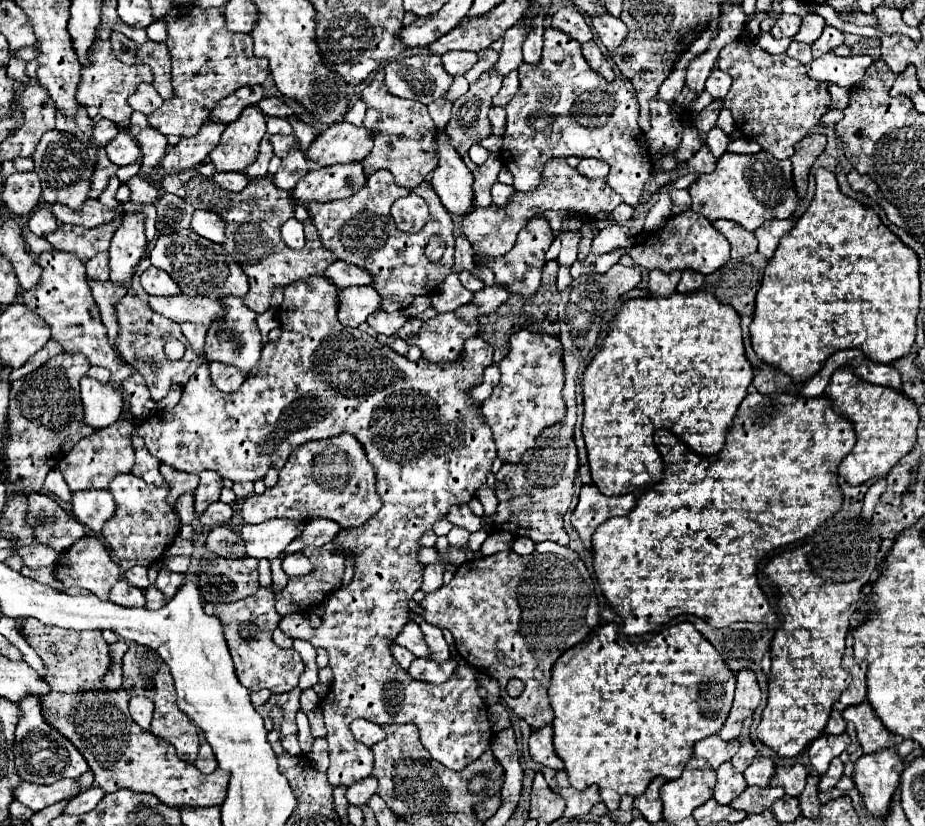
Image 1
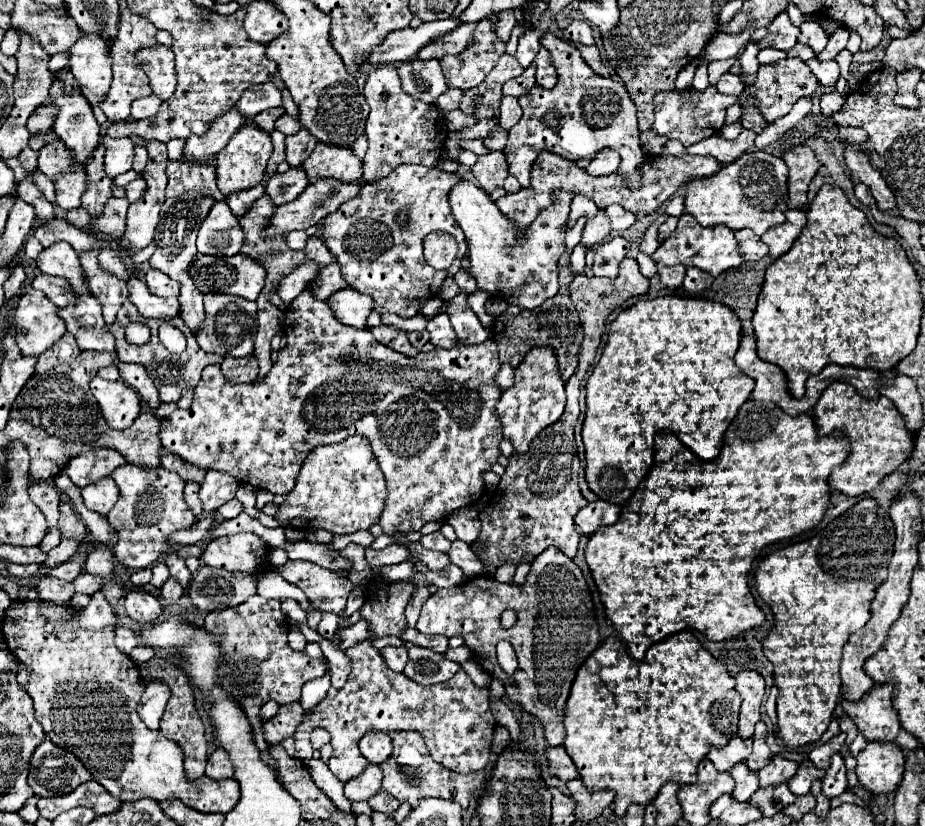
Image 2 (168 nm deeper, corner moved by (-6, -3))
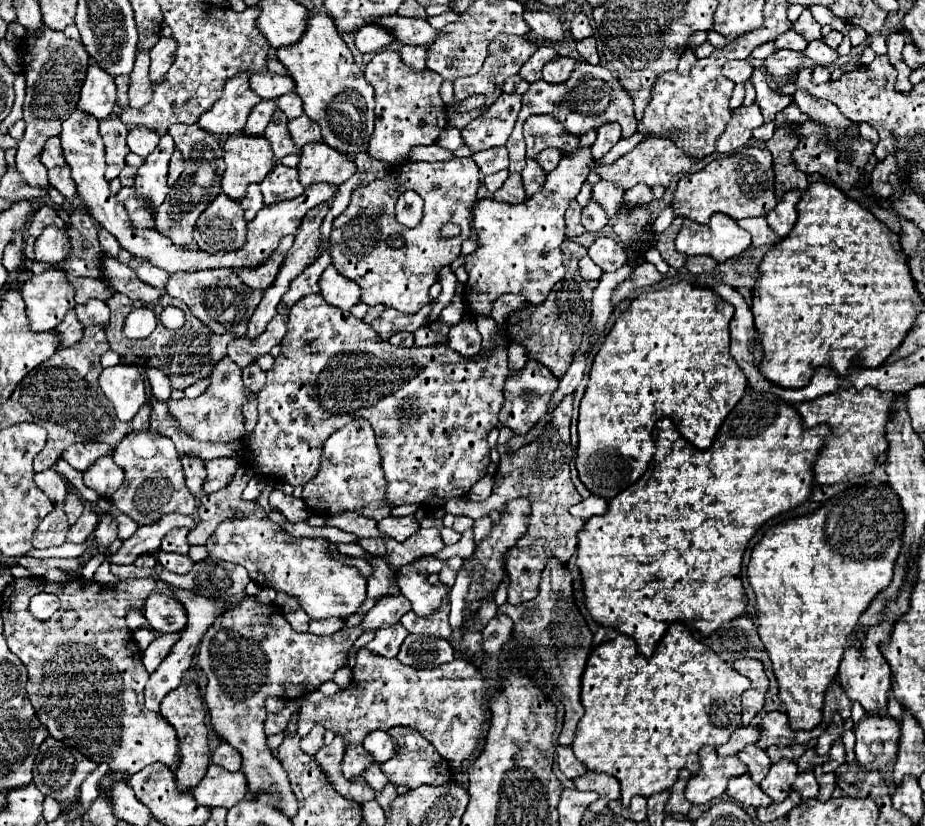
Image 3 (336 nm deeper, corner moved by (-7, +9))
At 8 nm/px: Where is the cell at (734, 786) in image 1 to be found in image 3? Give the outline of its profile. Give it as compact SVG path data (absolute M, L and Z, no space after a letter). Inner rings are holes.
M749 744L737 756L747 766L749 776L751 776L753 782L759 784L767 776L769 766L771 766L771 760L769 760L769 756L767 756L767 752L763 748L757 748L755 744Z

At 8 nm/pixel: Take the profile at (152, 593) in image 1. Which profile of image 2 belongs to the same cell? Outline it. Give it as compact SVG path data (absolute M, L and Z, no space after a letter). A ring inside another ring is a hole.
M168 578L166 584L164 584L162 590L160 590L160 602L162 602L164 606L166 606L166 604L172 604L172 602L178 602L182 594L184 594L184 588L178 584L178 580Z

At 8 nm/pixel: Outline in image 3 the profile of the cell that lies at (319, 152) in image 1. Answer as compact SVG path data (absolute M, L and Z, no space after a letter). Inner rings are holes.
M325 142L305 144L299 158L299 182L307 188L317 182L329 182L333 186L343 184L357 170L357 164L343 152L331 148Z

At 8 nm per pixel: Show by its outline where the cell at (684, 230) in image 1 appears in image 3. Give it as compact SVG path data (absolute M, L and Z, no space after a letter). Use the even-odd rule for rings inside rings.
M713 214L709 224L699 224L691 218L683 218L683 226L675 238L677 252L687 256L707 254L717 262L725 262L731 256L739 256L751 244L749 232L737 226L737 222L725 214Z

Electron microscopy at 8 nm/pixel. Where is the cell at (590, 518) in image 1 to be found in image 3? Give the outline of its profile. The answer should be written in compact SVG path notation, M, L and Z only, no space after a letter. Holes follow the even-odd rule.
M589 496L587 500L571 506L571 514L581 518L581 520L589 520L591 516L597 516L597 514L605 514L607 512L607 502L601 500L599 496Z

